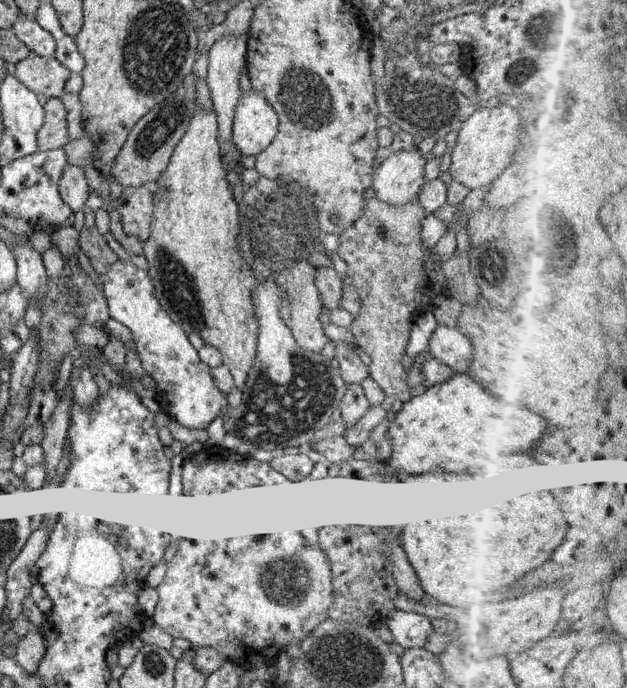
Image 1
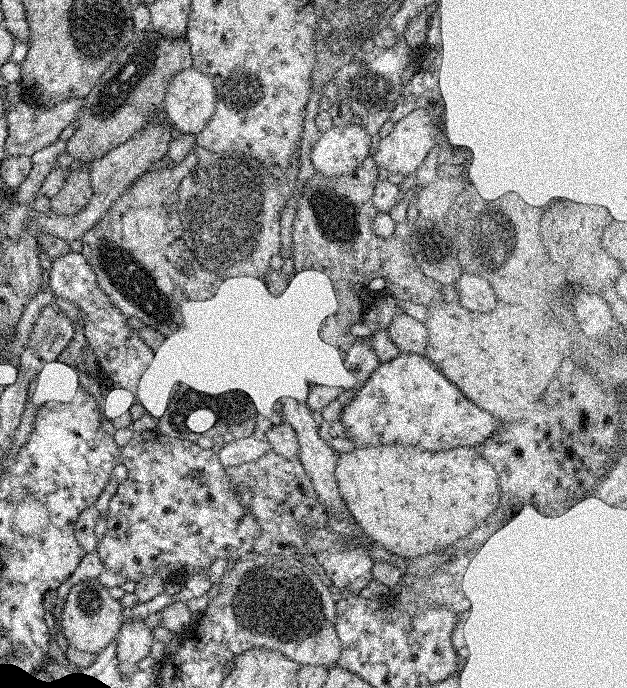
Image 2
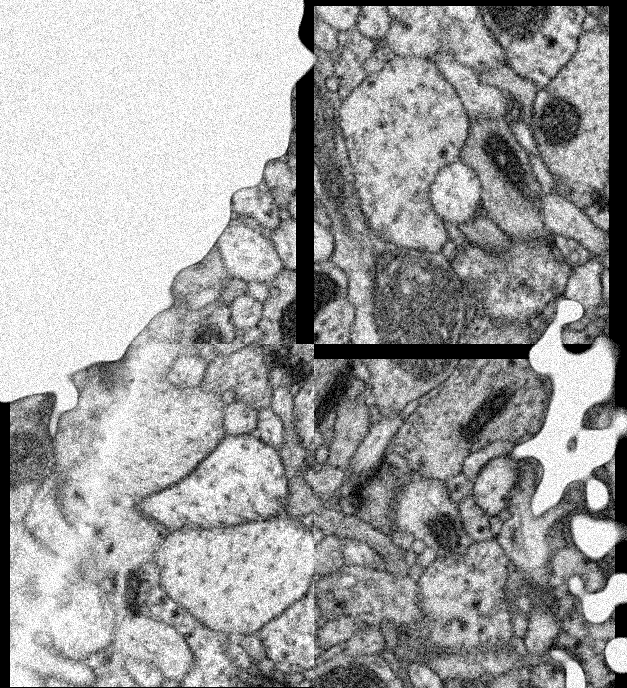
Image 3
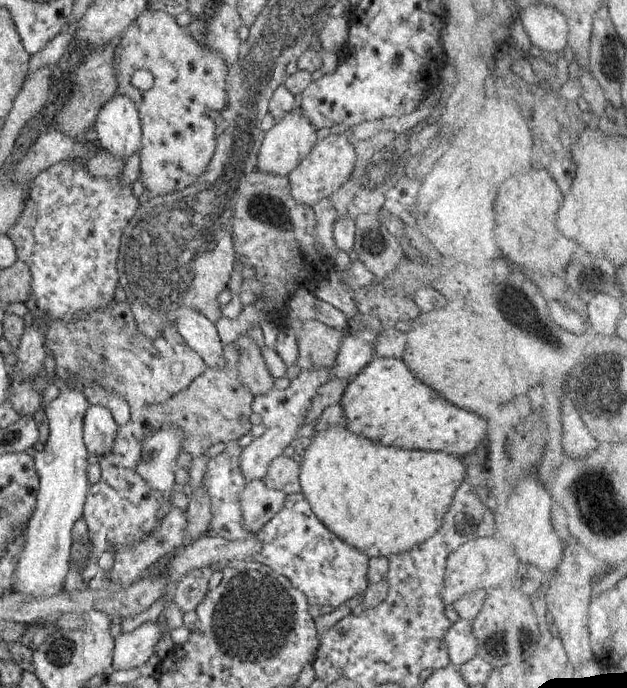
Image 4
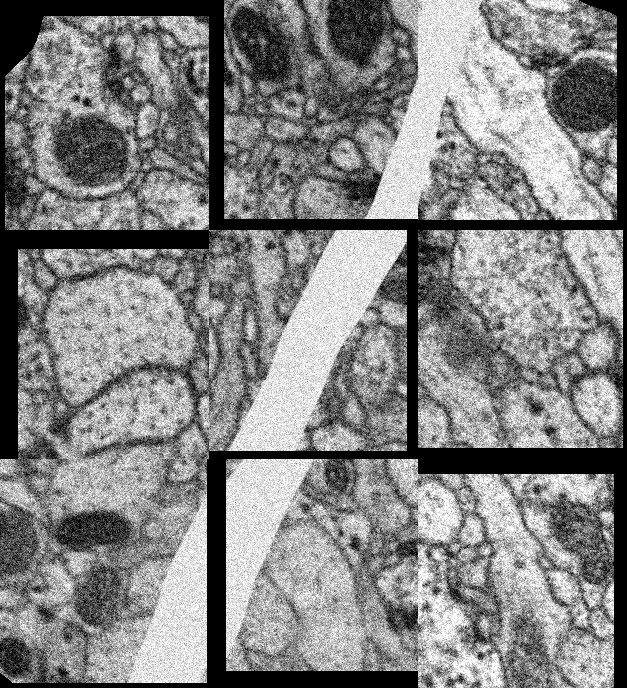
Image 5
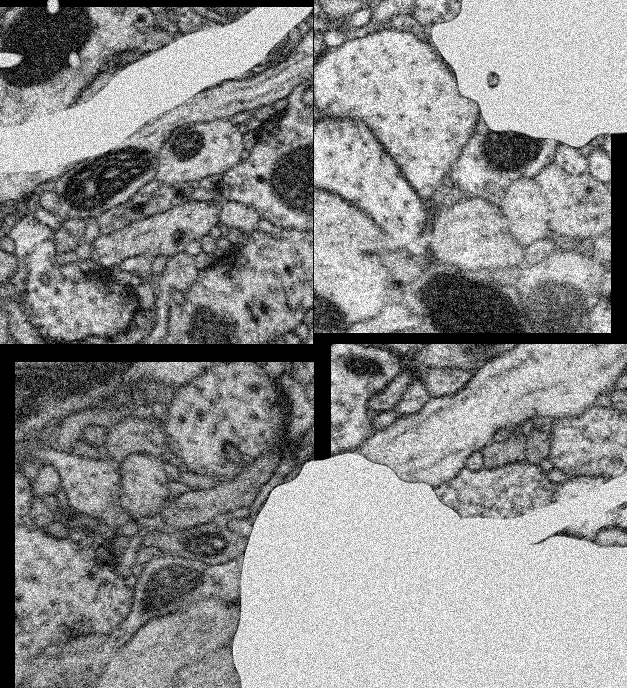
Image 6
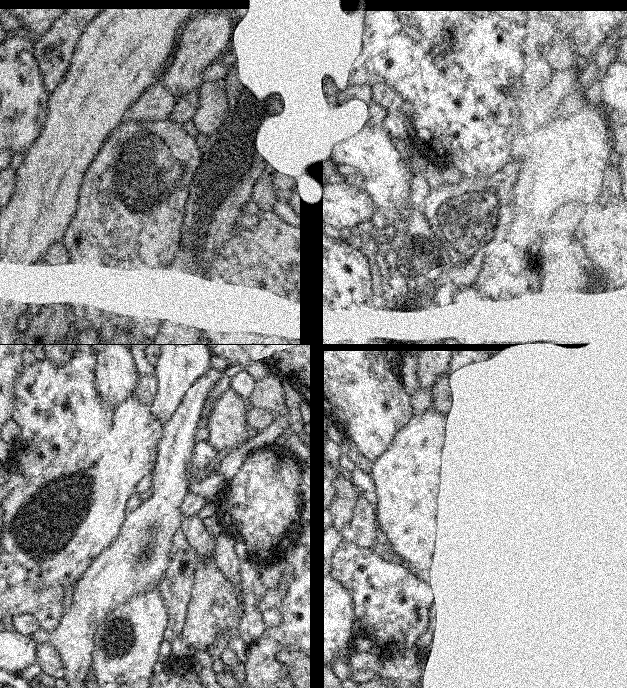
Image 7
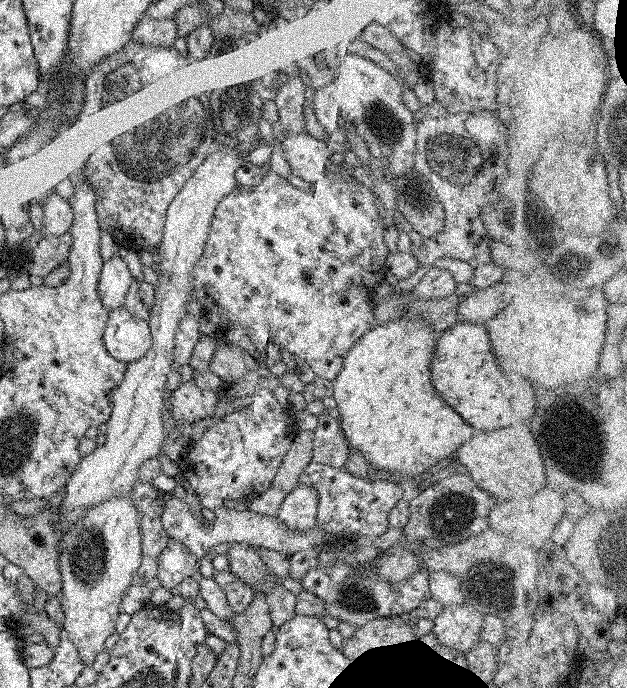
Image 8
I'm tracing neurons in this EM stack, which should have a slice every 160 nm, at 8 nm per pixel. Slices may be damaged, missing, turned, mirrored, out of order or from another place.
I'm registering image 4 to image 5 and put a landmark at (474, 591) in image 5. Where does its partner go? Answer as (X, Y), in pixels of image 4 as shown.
(322, 51)

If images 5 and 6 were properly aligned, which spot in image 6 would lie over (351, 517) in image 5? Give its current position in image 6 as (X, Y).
(181, 566)

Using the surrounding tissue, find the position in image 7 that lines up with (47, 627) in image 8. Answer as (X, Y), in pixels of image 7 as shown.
(76, 683)

